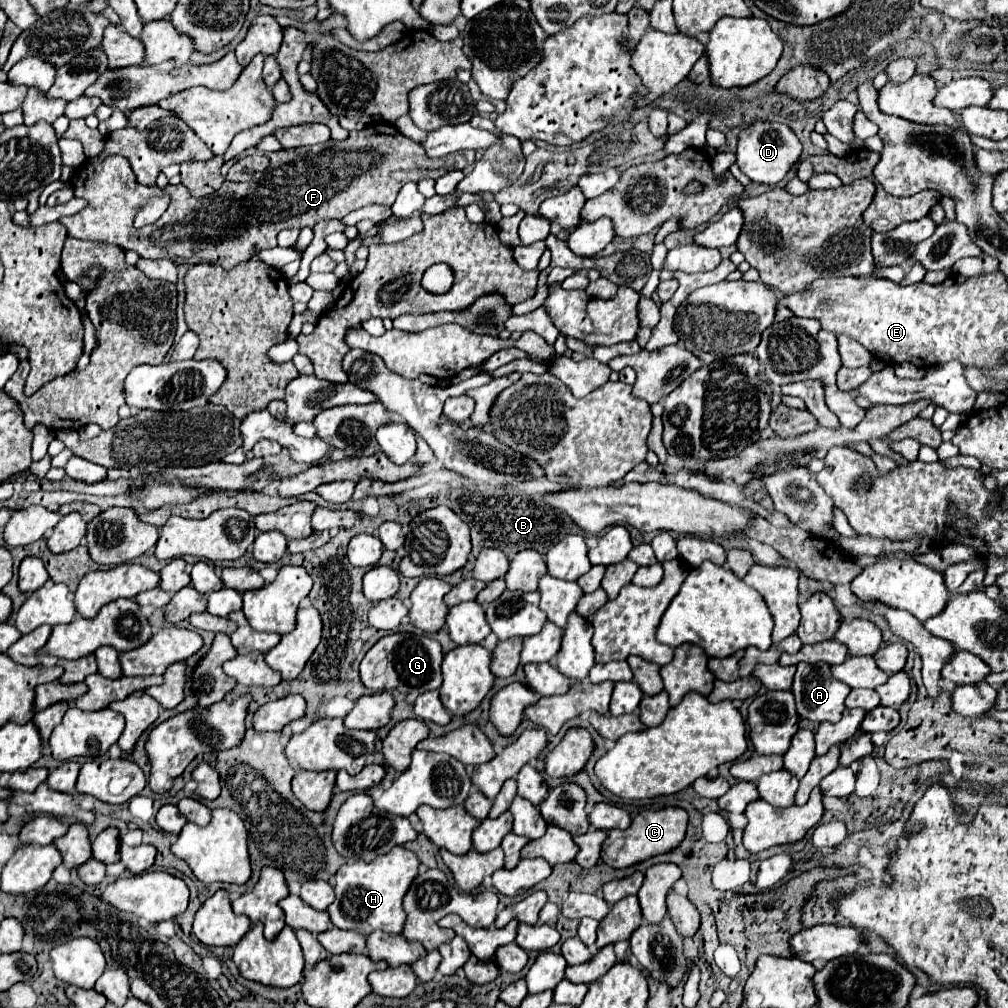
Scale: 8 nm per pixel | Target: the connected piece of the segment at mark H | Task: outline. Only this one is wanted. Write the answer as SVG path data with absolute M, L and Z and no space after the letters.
M398 845L392 851L378 855L374 861L348 861L336 873L336 899L328 907L330 919L338 929L354 929L362 935L370 935L380 929L386 933L400 933L406 913L402 909L402 895L406 887L410 887L412 879L418 875L418 857Z

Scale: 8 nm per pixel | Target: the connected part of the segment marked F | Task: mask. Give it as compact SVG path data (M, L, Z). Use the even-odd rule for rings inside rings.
M372 121L368 127L362 131L350 131L348 139L344 141L326 141L322 145L314 147L296 147L296 149L282 149L268 153L270 157L270 167L262 173L254 173L250 181L244 183L232 183L224 181L218 191L206 197L192 197L190 191L180 183L180 185L168 185L166 191L158 187L144 187L138 183L136 175L132 173L132 167L126 157L114 155L110 159L100 161L98 157L88 159L84 165L74 169L74 175L70 183L74 183L74 191L78 197L86 199L90 207L82 209L82 213L74 217L60 219L70 237L76 239L86 239L86 241L102 241L102 243L114 243L124 249L136 251L140 257L148 259L170 259L176 265L186 263L186 265L198 265L198 263L214 263L214 265L224 265L226 271L234 269L238 263L244 263L252 259L256 253L262 249L274 247L276 245L276 235L282 229L288 227L314 227L318 221L328 221L328 219L342 219L350 211L360 209L364 205L372 203L382 203L382 205L392 205L398 191L406 181L420 181L426 177L438 179L442 173L436 171L448 171L448 169L464 169L474 163L474 151L458 151L448 157L432 159L426 155L426 149L422 143L416 143L408 137L404 137L394 125L386 121ZM158 195L168 195L170 205L166 209L166 215L158 219L156 223L136 229L134 217L136 213L152 199Z

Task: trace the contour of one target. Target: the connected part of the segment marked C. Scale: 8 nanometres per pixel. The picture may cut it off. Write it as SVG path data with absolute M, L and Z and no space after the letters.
M664 807L664 809L656 809L656 811L652 811L652 809L640 811L632 819L632 823L626 831L622 831L622 829L608 831L608 839L602 843L602 861L610 867L622 869L622 867L630 867L634 863L640 863L648 857L672 851L684 839L686 823L688 823L688 813L682 807Z

